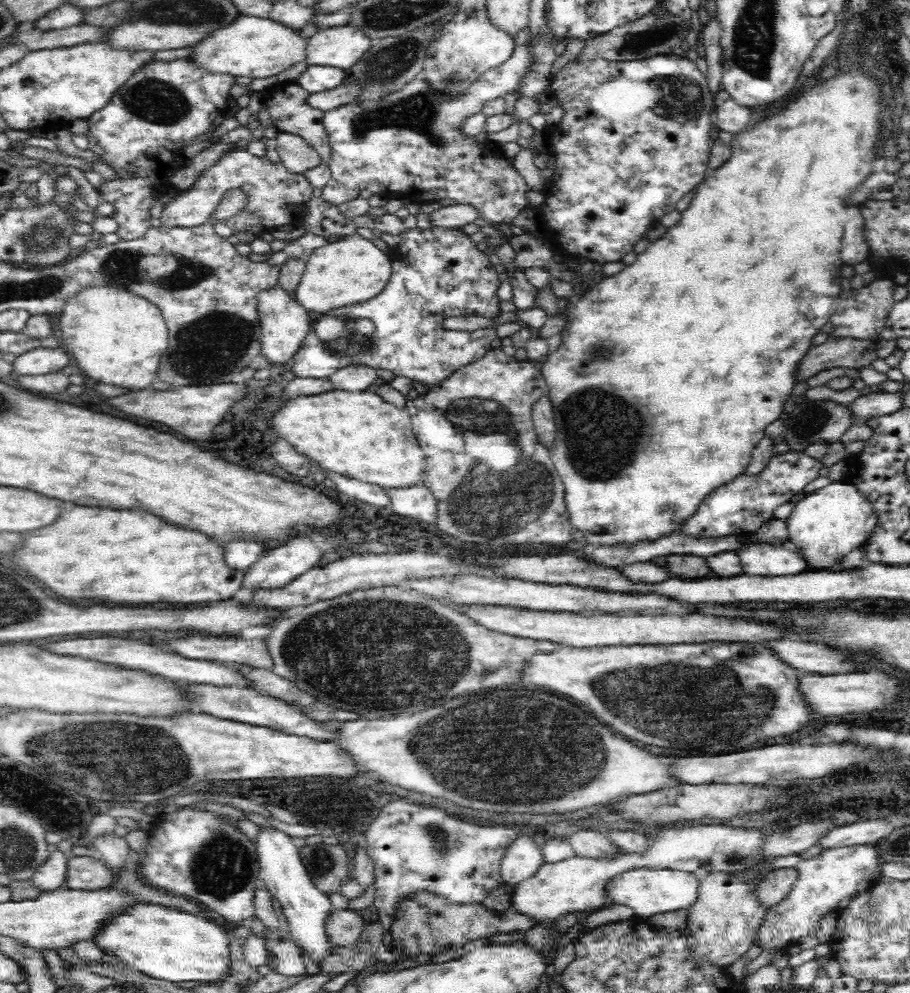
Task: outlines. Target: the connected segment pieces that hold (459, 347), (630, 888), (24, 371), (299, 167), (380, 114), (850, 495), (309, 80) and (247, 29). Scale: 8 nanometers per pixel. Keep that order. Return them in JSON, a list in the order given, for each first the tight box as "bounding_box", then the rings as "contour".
[{"bounding_box":[292,225,502,387],"contour":[[[431,225],[429,228],[406,229],[400,235],[400,243],[391,254],[392,274],[386,288],[376,298],[366,303],[337,308],[320,315],[311,323],[310,332],[293,360],[292,371],[296,377],[328,379],[346,366],[368,367],[374,370],[390,370],[395,376],[405,376],[424,386],[435,387],[477,360],[484,358],[498,336],[498,324],[473,331],[446,330],[440,321],[449,316],[483,316],[496,320],[502,316],[498,298],[500,278],[484,253],[484,246],[476,244],[470,234],[460,228]]]},{"bounding_box":[607,868,700,918],"contour":[[[640,868],[616,876],[608,884],[607,889],[610,891],[613,904],[624,904],[632,908],[635,916],[648,918],[654,914],[688,910],[698,900],[699,888],[700,880],[694,873],[672,869]]]},{"bounding_box":[13,347,68,376],"contour":[[[38,347],[18,355],[13,372],[17,376],[40,376],[60,372],[68,366],[68,355],[59,347]]]},{"bounding_box":[275,132,321,174],"contour":[[[279,132],[275,139],[281,163],[290,172],[303,174],[313,166],[321,164],[320,154],[301,136]]]},{"bounding_box":[321,40,537,224],"contour":[[[533,40],[516,46],[509,60],[480,74],[460,94],[436,92],[420,75],[386,96],[374,100],[358,99],[326,111],[323,121],[332,145],[332,160],[329,164],[331,179],[322,187],[321,199],[338,206],[360,197],[364,190],[387,199],[400,198],[404,204],[420,205],[451,198],[456,204],[472,204],[478,207],[483,220],[510,224],[522,210],[532,206],[528,202],[530,188],[522,175],[505,158],[500,147],[495,147],[490,142],[478,142],[474,140],[474,136],[466,136],[462,132],[462,124],[470,116],[482,112],[483,106],[489,100],[508,94],[518,96],[522,91],[523,81],[531,74],[530,70],[537,62],[533,54],[536,48],[537,44]]]},{"bounding_box":[785,480,879,568],"contour":[[[844,480],[833,481],[798,501],[785,520],[788,534],[794,544],[804,548],[804,554],[814,568],[838,567],[841,559],[859,548],[873,533],[879,513],[873,503],[855,484]]]},{"bounding_box":[295,65,347,94],"contour":[[[308,65],[295,83],[312,94],[333,90],[341,86],[346,78],[347,74],[344,73],[344,69],[333,66]]]},{"bounding_box":[195,15,311,81],"contour":[[[241,15],[231,26],[217,31],[195,48],[196,60],[204,69],[217,73],[228,73],[244,81],[256,78],[278,76],[284,70],[290,70],[298,62],[307,62],[311,38],[302,36],[302,32],[269,17]]]}]

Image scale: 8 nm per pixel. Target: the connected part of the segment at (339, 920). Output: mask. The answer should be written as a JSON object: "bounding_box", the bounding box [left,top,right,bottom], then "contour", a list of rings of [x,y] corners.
{"bounding_box":[328,908,366,946],"contour":[[[332,908],[328,918],[328,933],[332,943],[342,946],[356,946],[366,930],[366,920],[354,909]]]}

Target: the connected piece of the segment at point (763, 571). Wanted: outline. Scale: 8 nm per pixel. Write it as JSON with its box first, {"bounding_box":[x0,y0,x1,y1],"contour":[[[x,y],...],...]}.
{"bounding_box":[740,546,808,576],"contour":[[[752,546],[740,552],[742,570],[750,576],[790,576],[808,570],[808,562],[782,546]]]}

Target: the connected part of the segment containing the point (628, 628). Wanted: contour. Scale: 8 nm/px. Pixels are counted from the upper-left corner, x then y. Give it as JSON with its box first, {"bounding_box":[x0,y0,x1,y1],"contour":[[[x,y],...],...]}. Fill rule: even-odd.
{"bounding_box":[460,606,776,648],"contour":[[[462,606],[460,611],[474,617],[476,621],[486,625],[489,629],[500,630],[520,638],[536,638],[548,640],[554,644],[566,644],[574,648],[594,648],[594,646],[633,646],[660,645],[660,644],[688,644],[704,643],[706,640],[748,640],[758,642],[776,638],[776,630],[770,626],[748,624],[748,622],[732,622],[714,616],[624,616],[624,612],[617,613],[571,613],[534,611],[524,608],[502,608],[502,606]],[[694,640],[694,642],[692,642]]]}

